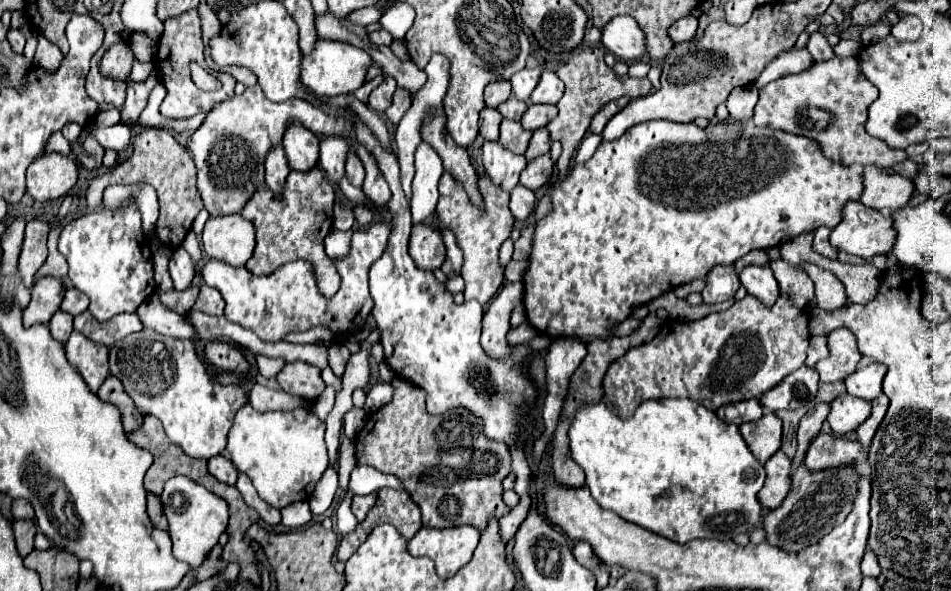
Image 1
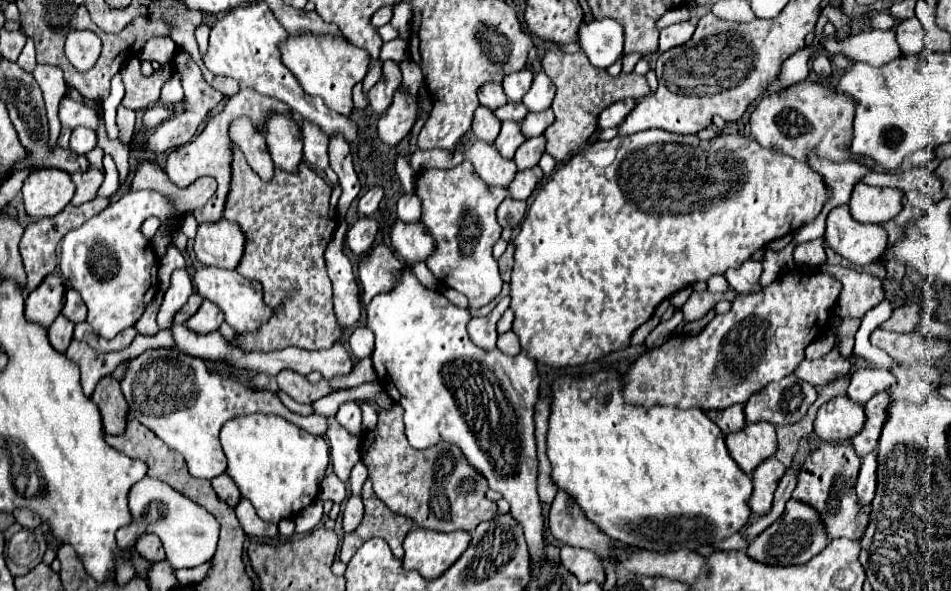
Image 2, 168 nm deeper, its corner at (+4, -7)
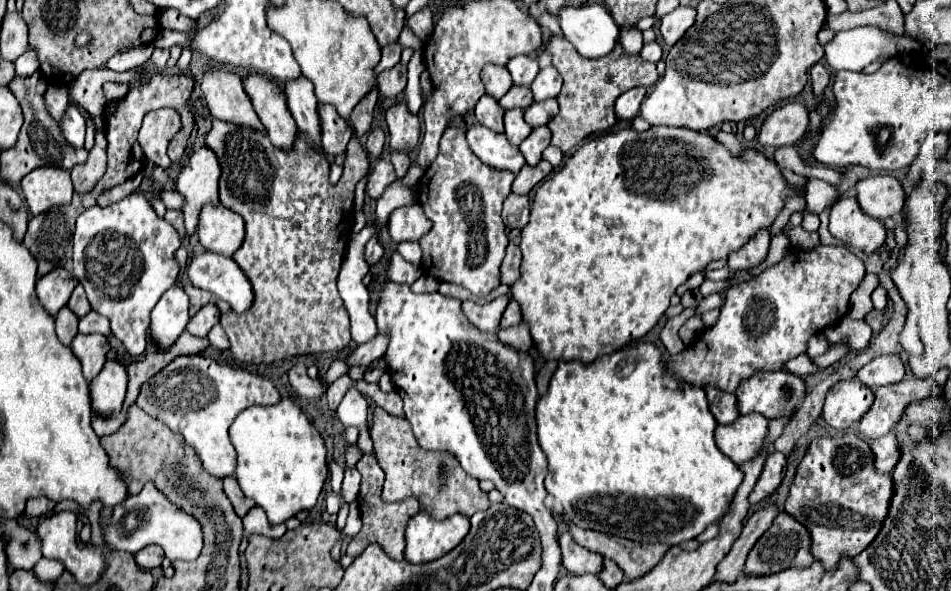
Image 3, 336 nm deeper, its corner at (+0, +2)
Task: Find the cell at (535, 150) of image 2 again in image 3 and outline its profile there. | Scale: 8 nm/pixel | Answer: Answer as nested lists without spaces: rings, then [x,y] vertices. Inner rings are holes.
[[[539,126],[539,128],[533,128],[533,132],[519,144],[519,150],[525,156],[525,162],[529,166],[539,164],[541,152],[549,146],[549,140],[551,140],[549,128],[547,126]]]

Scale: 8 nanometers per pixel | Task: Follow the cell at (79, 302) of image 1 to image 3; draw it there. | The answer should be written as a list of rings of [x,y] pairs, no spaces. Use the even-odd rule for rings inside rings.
[[[77,284],[75,286],[75,290],[73,290],[73,294],[71,294],[71,300],[69,300],[69,304],[67,304],[79,318],[83,318],[85,314],[89,314],[91,312],[91,306],[89,306],[89,300],[87,300],[87,296],[85,296],[85,292],[83,292],[83,288]]]

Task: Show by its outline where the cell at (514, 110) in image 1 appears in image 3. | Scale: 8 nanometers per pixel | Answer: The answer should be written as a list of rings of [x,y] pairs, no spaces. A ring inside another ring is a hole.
[[[513,86],[513,88],[499,100],[499,104],[501,104],[505,110],[511,110],[511,108],[521,108],[521,110],[525,110],[525,108],[529,108],[533,102],[535,102],[535,100],[533,100],[533,94],[531,94],[531,90],[529,90],[527,86]]]

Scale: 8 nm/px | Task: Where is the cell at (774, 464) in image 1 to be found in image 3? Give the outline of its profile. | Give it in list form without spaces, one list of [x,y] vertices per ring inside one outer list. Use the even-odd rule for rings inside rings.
[[[771,452],[767,456],[763,472],[761,472],[751,496],[749,496],[751,504],[765,500],[767,496],[771,496],[777,490],[777,486],[781,484],[783,476],[785,476],[785,466],[787,466],[787,458],[781,452]]]

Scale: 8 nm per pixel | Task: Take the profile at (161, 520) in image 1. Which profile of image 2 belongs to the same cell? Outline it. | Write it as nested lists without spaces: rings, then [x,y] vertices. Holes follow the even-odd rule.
[[[153,533],[141,535],[139,541],[137,541],[137,545],[135,545],[135,549],[137,549],[137,553],[139,553],[141,557],[145,557],[145,559],[149,559],[149,561],[151,561],[151,559],[153,559],[153,561],[159,561],[159,559],[165,557],[163,545],[161,545],[159,537],[155,537]]]

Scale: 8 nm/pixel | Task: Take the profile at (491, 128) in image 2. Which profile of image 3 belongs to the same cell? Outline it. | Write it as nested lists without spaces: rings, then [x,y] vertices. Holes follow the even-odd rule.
[[[489,94],[481,96],[481,100],[479,100],[477,106],[475,106],[475,116],[477,116],[477,120],[479,120],[483,126],[491,128],[493,132],[503,132],[503,114],[505,114],[505,110],[503,110],[503,108],[499,106],[499,102],[497,102],[495,98],[491,98]]]

